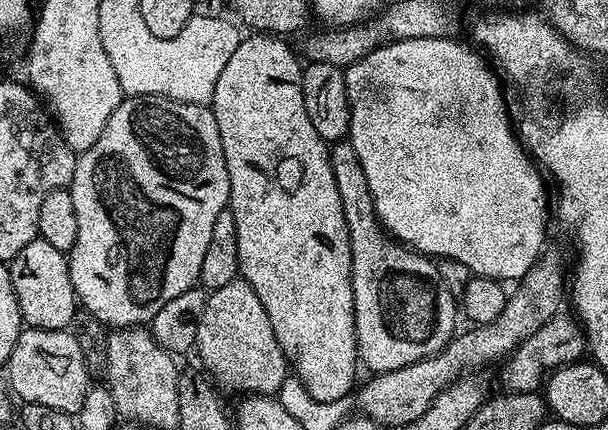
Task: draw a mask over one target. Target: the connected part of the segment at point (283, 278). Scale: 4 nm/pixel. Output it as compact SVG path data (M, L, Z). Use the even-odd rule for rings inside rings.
M250 34L250 37L239 39L232 58L224 65L220 78L216 82L214 97L209 107L216 118L216 126L220 130L220 142L224 150L224 162L228 166L230 179L230 202L228 210L232 218L236 218L236 250L238 251L238 270L241 279L256 290L256 298L260 298L264 310L268 310L268 322L272 322L272 330L276 334L276 342L280 342L280 350L286 356L289 367L298 381L316 398L318 402L334 402L345 399L355 387L354 375L359 368L358 343L354 329L354 291L352 290L352 254L348 238L348 222L344 222L344 206L340 206L340 190L336 190L336 178L332 178L330 165L330 149L327 141L316 134L316 126L312 126L312 118L308 118L308 110L304 106L304 90L302 89L303 61L286 45L283 37L273 34Z

